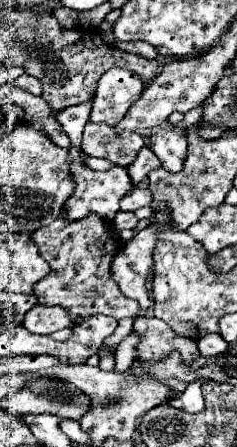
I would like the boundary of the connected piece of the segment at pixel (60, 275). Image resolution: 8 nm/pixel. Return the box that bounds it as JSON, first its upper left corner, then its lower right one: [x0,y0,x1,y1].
[32,215,138,321]

